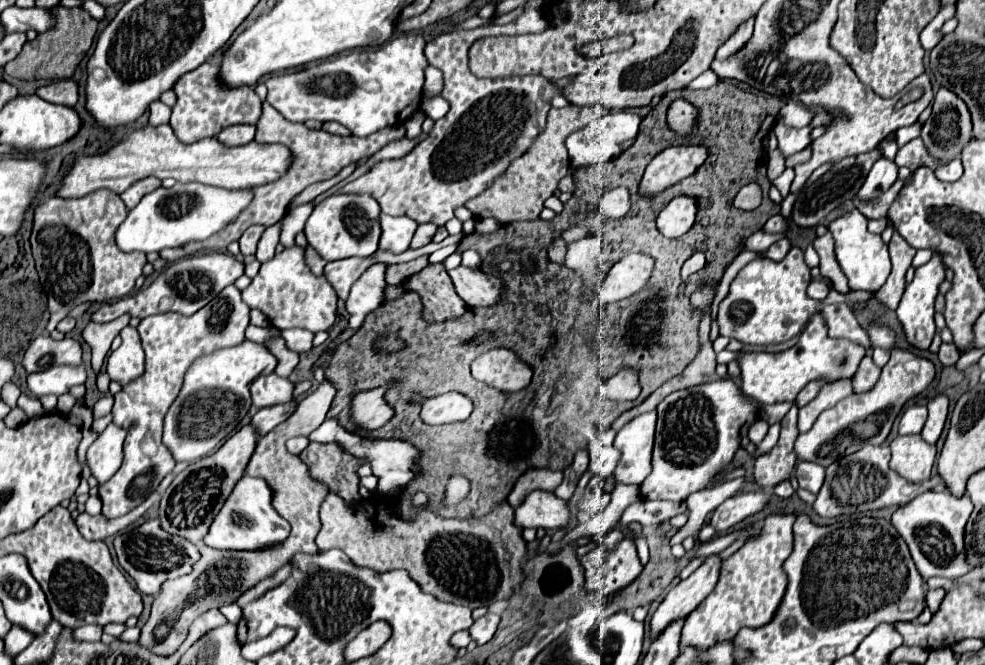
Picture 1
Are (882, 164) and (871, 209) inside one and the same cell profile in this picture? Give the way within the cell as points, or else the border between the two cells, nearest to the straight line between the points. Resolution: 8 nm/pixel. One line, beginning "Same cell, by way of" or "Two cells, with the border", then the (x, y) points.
Two cells, with the border (857, 197), (862, 200), (877, 199), (886, 190), (889, 190), (898, 179)

